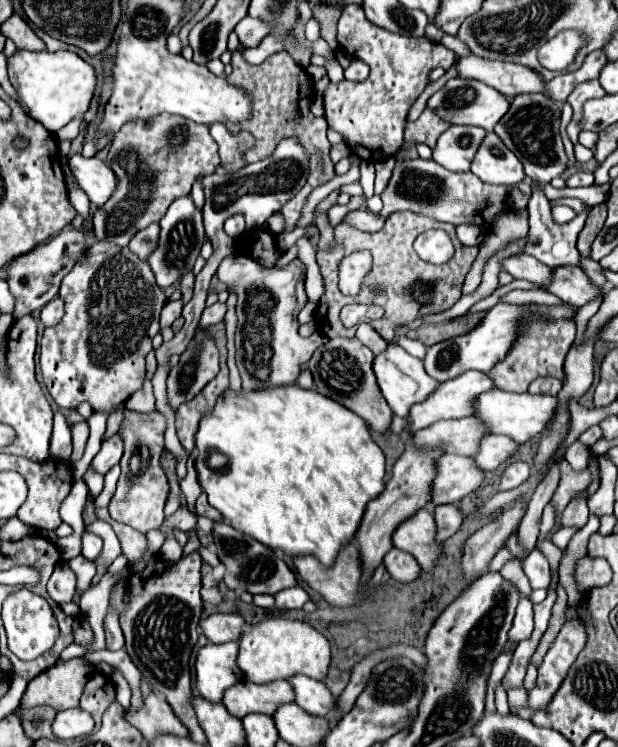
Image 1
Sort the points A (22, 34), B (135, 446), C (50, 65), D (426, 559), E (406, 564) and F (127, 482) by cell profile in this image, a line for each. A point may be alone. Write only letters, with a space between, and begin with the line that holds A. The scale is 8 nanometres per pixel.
A
B F
C
D
E

